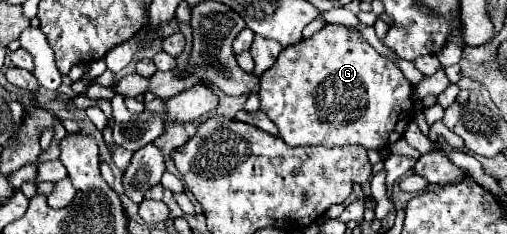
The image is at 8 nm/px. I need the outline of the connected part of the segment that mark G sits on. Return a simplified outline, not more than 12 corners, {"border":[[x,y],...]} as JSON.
{"border":[[351,26],[263,72],[259,110],[289,146],[381,150],[413,86]]}

